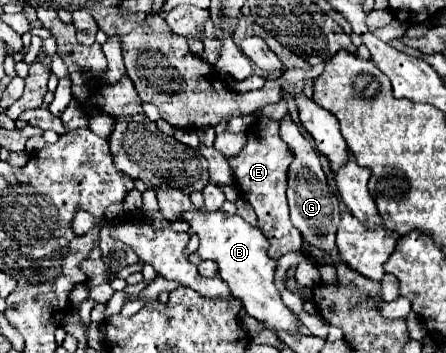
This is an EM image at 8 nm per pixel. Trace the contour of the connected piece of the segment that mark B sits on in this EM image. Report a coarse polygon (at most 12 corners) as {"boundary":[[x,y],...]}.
{"boundary":[[182,212],[196,256],[270,330],[298,330],[268,238],[238,214]]}

